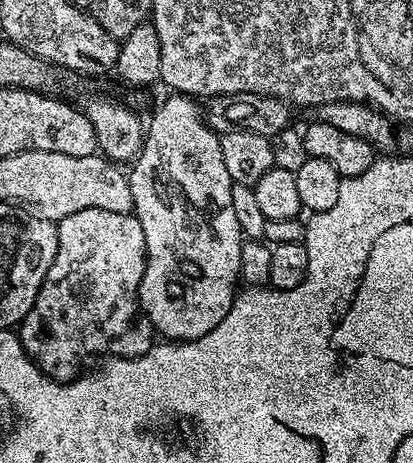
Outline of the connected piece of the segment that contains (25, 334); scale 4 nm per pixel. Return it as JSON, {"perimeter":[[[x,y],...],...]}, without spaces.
{"perimeter":[[[81,209],[81,213],[69,213],[69,217],[58,220],[59,232],[57,233],[57,253],[53,257],[53,263],[49,265],[49,271],[45,273],[45,281],[37,293],[37,301],[33,301],[33,309],[23,318],[17,328],[19,341],[25,353],[35,360],[36,365],[51,379],[66,381],[76,378],[80,374],[79,362],[86,355],[103,355],[102,357],[126,357],[132,359],[138,355],[144,355],[153,345],[153,328],[147,320],[139,305],[139,286],[141,277],[145,273],[147,264],[147,250],[145,249],[145,233],[141,229],[141,221],[133,213],[109,213],[109,209]]]}

